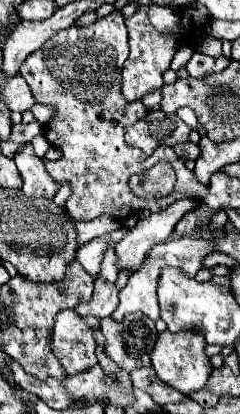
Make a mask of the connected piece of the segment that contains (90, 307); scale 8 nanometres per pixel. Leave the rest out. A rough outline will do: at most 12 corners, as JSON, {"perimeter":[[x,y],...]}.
{"perimeter":[[97,278],[91,300],[79,302],[79,316],[99,320],[117,306],[113,282]]}

